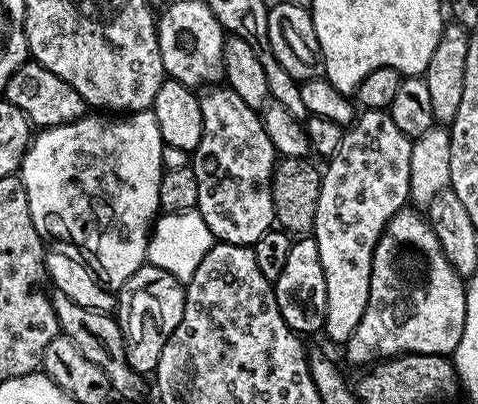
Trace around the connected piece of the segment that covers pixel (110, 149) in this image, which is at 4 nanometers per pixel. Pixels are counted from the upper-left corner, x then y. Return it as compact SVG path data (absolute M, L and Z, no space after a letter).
M143 111L141 113L132 113L129 115L119 116L119 121L113 121L110 115L87 115L79 121L73 121L67 125L52 125L41 130L42 133L31 140L25 155L22 156L20 166L20 180L24 191L28 195L28 211L32 223L36 227L36 231L47 242L53 243L57 248L62 249L68 255L72 255L84 267L88 267L88 271L92 271L92 275L106 289L117 291L121 289L122 284L130 278L142 264L146 261L146 243L150 239L152 232L152 222L155 220L156 214L159 212L158 196L160 195L160 179L162 178L162 136L160 135L160 127L156 123L153 112Z

